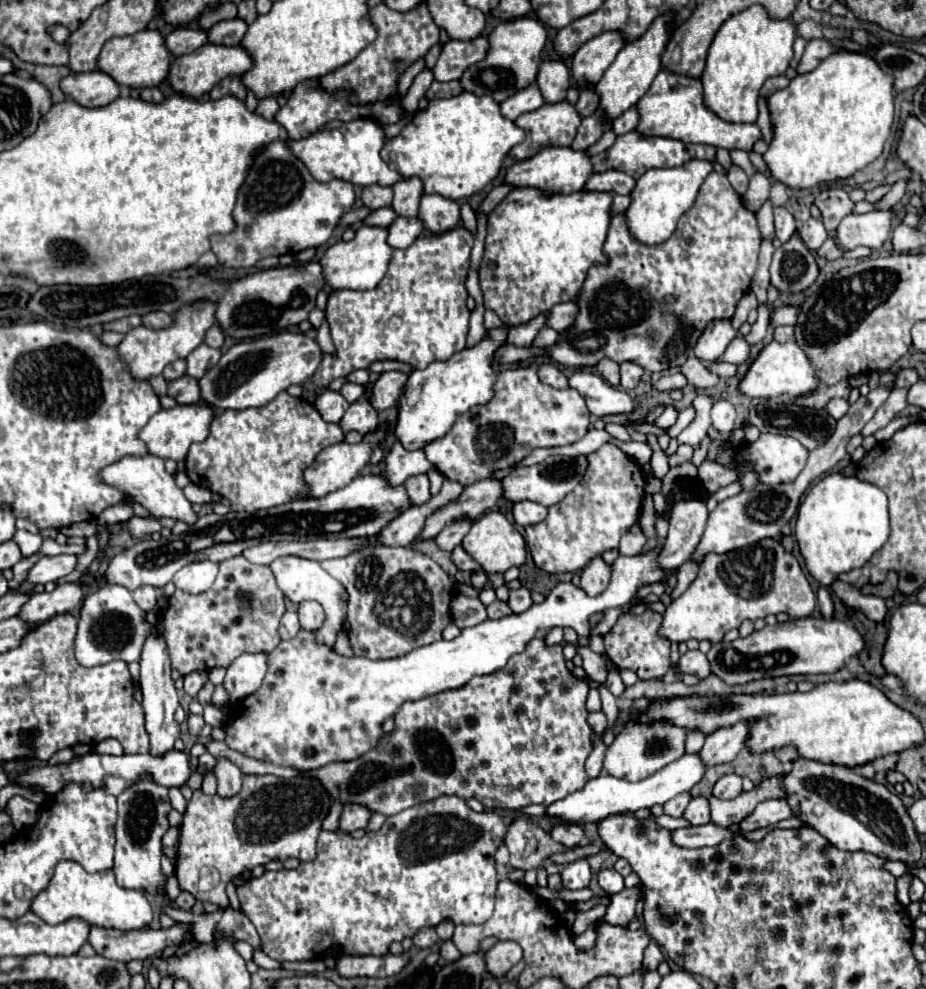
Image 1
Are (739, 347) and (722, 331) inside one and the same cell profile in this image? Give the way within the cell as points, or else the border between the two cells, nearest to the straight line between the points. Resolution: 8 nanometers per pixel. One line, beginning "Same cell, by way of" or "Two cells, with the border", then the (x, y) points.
Two cells, with the border (717, 362), (724, 354), (730, 341), (739, 334)

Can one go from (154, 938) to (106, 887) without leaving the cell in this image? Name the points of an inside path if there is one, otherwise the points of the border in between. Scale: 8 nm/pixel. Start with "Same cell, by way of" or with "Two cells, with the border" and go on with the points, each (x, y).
Two cells, with the border (93, 926), (121, 929), (122, 931), (131, 931), (132, 929), (143, 929), (144, 927), (148, 926)

